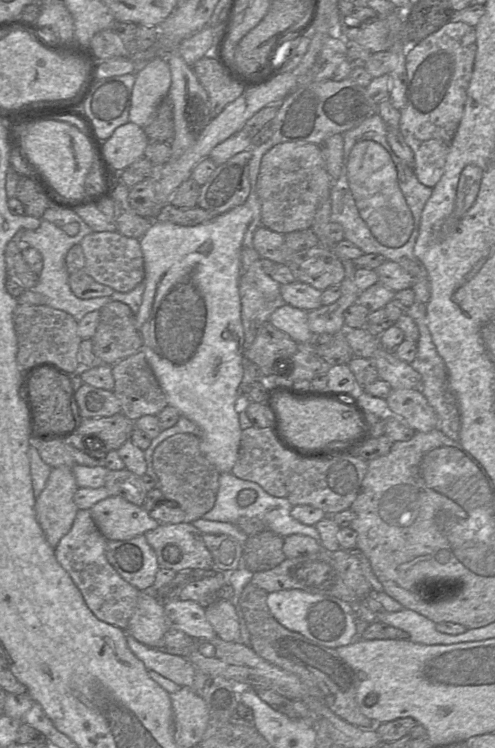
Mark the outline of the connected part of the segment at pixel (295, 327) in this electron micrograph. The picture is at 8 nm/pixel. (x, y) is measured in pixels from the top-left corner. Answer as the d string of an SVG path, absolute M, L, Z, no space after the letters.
M287 304L277 308L268 322L298 343L310 343L314 337L308 325L308 312Z

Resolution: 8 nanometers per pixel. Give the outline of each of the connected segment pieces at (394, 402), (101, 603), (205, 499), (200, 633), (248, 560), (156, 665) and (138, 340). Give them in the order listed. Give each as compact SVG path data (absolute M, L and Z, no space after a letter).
M392 389L386 398L391 415L416 432L430 432L438 427L434 409L421 389Z
M80 509L70 531L55 547L55 556L81 592L92 613L99 620L125 630L135 612L140 591L126 582L106 559L107 541L97 528L90 509Z
M177 433L166 438L154 450L153 467L158 476L156 488L162 491L165 499L173 500L178 503L180 508L187 515L187 522L192 523L202 518L205 513L213 508L219 489L220 473L201 451L199 436L191 433Z
M175 599L164 603L165 619L169 629L183 631L193 639L213 639L217 634L208 622L205 608L191 600Z
M270 530L248 536L242 545L241 567L255 573L278 566L286 559L283 541Z
M126 634L126 641L147 671L152 670L181 687L192 690L195 674L200 671L196 670L187 658L146 646L129 634Z
M111 301L100 309L100 322L92 337L94 353L103 363L114 365L120 360L142 350L143 339L136 328L136 315L120 301Z

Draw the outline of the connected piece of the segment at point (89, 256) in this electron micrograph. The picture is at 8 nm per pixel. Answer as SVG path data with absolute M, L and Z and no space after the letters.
M91 232L81 242L85 256L85 272L100 284L114 291L126 293L134 289L145 278L144 258L139 239L115 232Z

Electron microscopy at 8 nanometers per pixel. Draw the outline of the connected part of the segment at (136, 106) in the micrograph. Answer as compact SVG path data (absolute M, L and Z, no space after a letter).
M155 57L136 74L131 93L129 122L144 128L160 103L167 98L170 85L171 72L166 57Z

